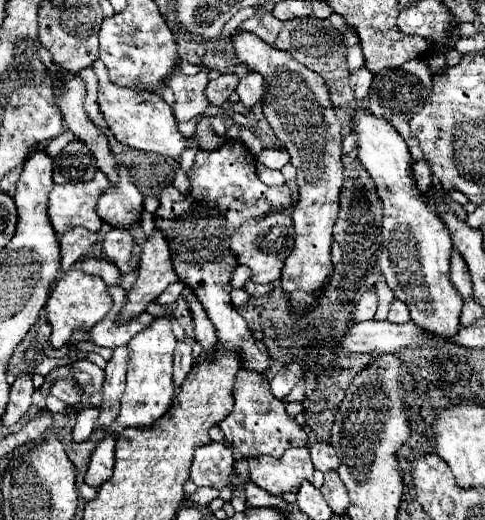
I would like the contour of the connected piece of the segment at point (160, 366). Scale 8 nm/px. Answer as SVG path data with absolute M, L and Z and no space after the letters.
M157 318L149 328L129 340L129 370L127 386L121 398L121 410L117 422L125 428L149 428L161 418L173 404L175 382L173 382L173 352L177 338L167 318Z

